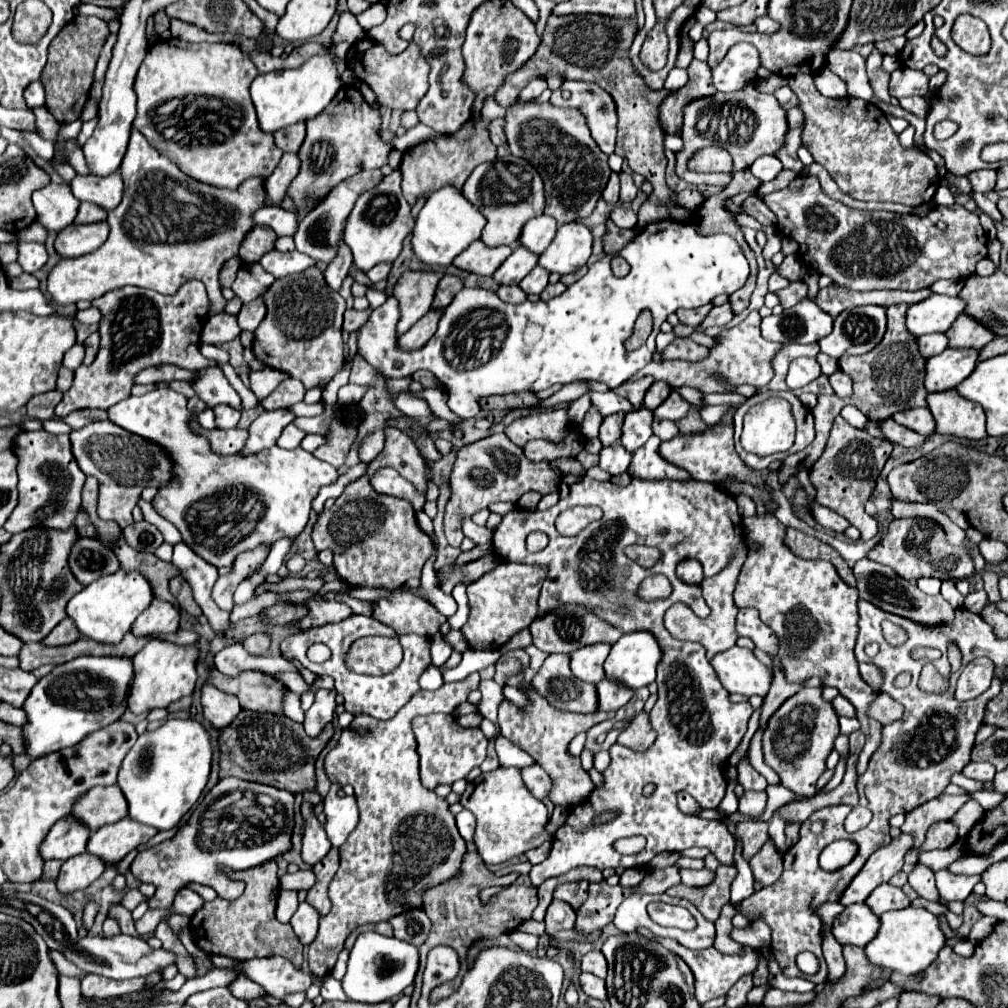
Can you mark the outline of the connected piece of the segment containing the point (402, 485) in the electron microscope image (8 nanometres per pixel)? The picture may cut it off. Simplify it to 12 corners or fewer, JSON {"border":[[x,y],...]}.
{"border":[[379,469],[371,477],[377,493],[395,495],[413,503],[425,505],[425,495],[415,491],[393,469]]}

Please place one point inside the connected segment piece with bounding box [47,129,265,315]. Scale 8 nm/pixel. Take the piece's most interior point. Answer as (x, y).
(192, 229)

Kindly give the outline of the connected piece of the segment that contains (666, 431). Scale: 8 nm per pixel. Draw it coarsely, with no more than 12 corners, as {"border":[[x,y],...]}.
{"border":[[653,419],[653,433],[661,441],[679,435],[673,421]]}

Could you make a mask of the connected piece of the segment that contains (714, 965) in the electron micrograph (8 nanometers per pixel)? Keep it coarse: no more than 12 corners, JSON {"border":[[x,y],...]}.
{"border":[[639,933],[677,953],[695,975],[701,1005],[727,995],[757,967],[755,951],[691,951],[675,939]]}

